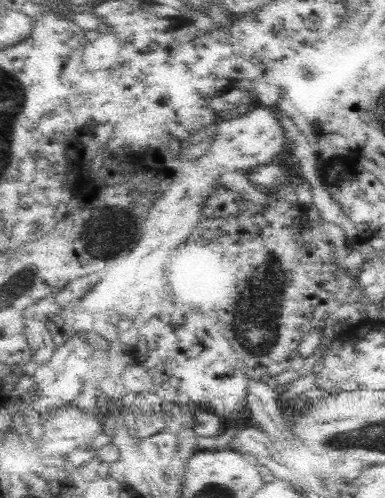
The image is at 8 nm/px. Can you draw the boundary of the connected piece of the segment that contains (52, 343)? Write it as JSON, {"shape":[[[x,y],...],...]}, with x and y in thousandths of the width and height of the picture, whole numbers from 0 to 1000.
{"shape":[[[99,641],[73,645],[70,685],[83,705],[86,737],[122,729],[153,693],[138,661]]]}

